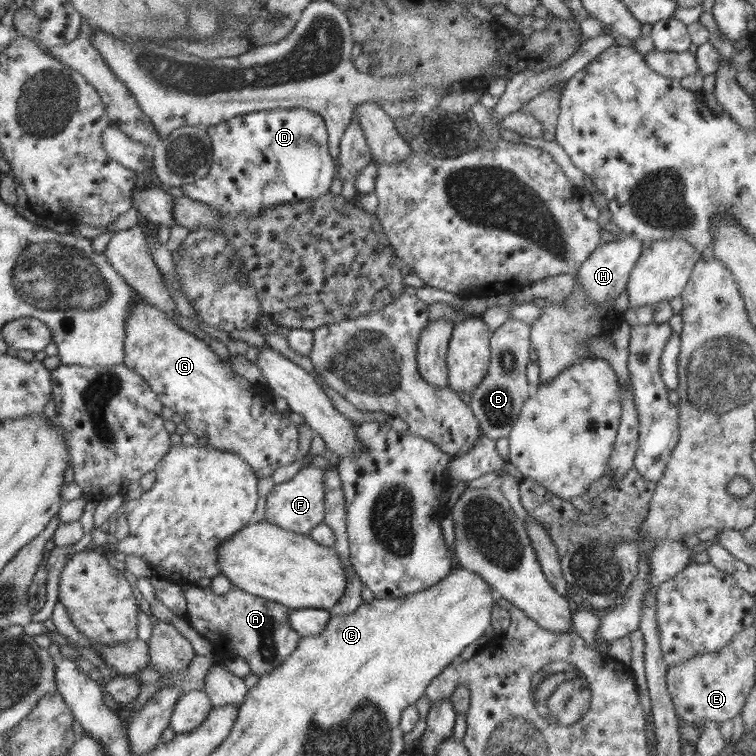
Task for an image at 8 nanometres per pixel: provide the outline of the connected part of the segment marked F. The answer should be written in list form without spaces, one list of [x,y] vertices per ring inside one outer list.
[[[310,464],[300,469],[292,480],[275,484],[272,492],[267,494],[264,521],[284,530],[308,535],[310,530],[324,520],[324,479],[324,471]]]

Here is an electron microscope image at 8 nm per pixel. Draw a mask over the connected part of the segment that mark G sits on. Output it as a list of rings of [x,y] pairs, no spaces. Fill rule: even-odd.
[[[142,295],[135,298],[135,305],[128,314],[126,319],[126,340],[124,340],[124,365],[135,370],[144,381],[152,388],[152,391],[158,396],[158,400],[166,406],[171,408],[176,414],[182,417],[182,422],[186,424],[191,432],[196,434],[198,438],[206,438],[206,442],[214,449],[225,451],[230,454],[236,454],[242,458],[248,466],[254,471],[257,478],[271,477],[272,473],[278,468],[293,464],[298,454],[298,425],[294,423],[288,416],[288,412],[276,411],[274,407],[274,396],[269,391],[264,390],[257,384],[246,381],[246,378],[239,376],[239,374],[230,366],[228,361],[220,359],[212,350],[207,340],[199,340],[198,337],[182,330],[175,322],[172,322],[168,318],[164,318],[161,310],[158,310],[155,306],[152,306]]]

